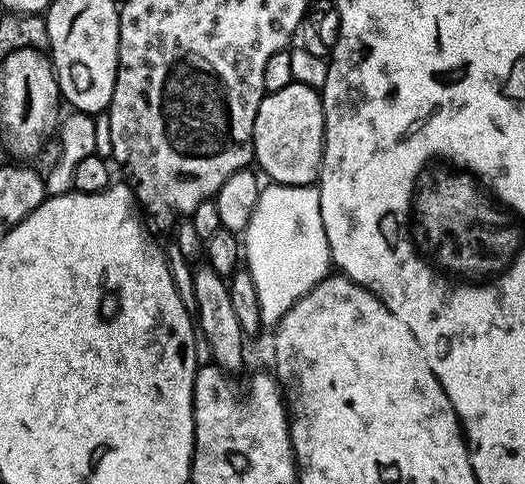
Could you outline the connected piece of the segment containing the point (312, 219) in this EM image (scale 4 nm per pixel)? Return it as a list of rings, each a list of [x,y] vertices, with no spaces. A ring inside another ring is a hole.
[[[264,185],[257,208],[253,208],[253,220],[249,220],[245,231],[245,269],[253,276],[253,284],[257,284],[262,325],[274,327],[301,296],[328,277],[332,266],[329,240],[321,220],[318,185]]]

